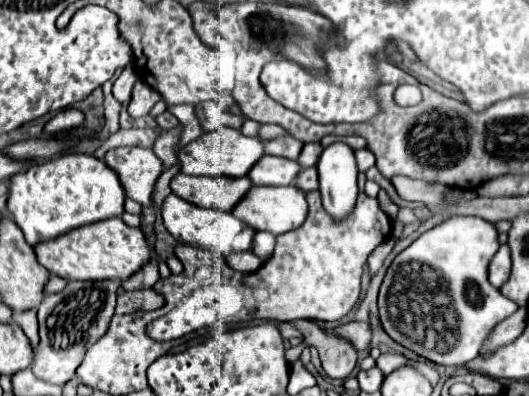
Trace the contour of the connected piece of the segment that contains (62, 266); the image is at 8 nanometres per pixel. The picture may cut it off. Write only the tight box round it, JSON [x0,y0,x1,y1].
[33,218,151,280]

